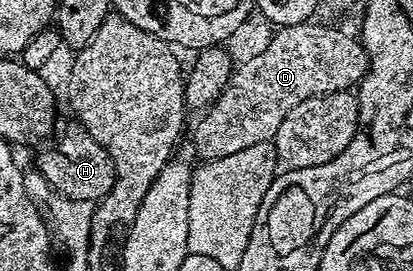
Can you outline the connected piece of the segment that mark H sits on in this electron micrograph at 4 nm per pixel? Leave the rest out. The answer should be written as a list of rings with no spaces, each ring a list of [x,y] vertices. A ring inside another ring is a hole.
[[[71,118],[69,122],[54,133],[48,148],[39,152],[37,167],[51,186],[74,200],[89,200],[98,202],[113,190],[115,181],[115,163],[99,143],[85,130],[85,126],[78,120]]]

